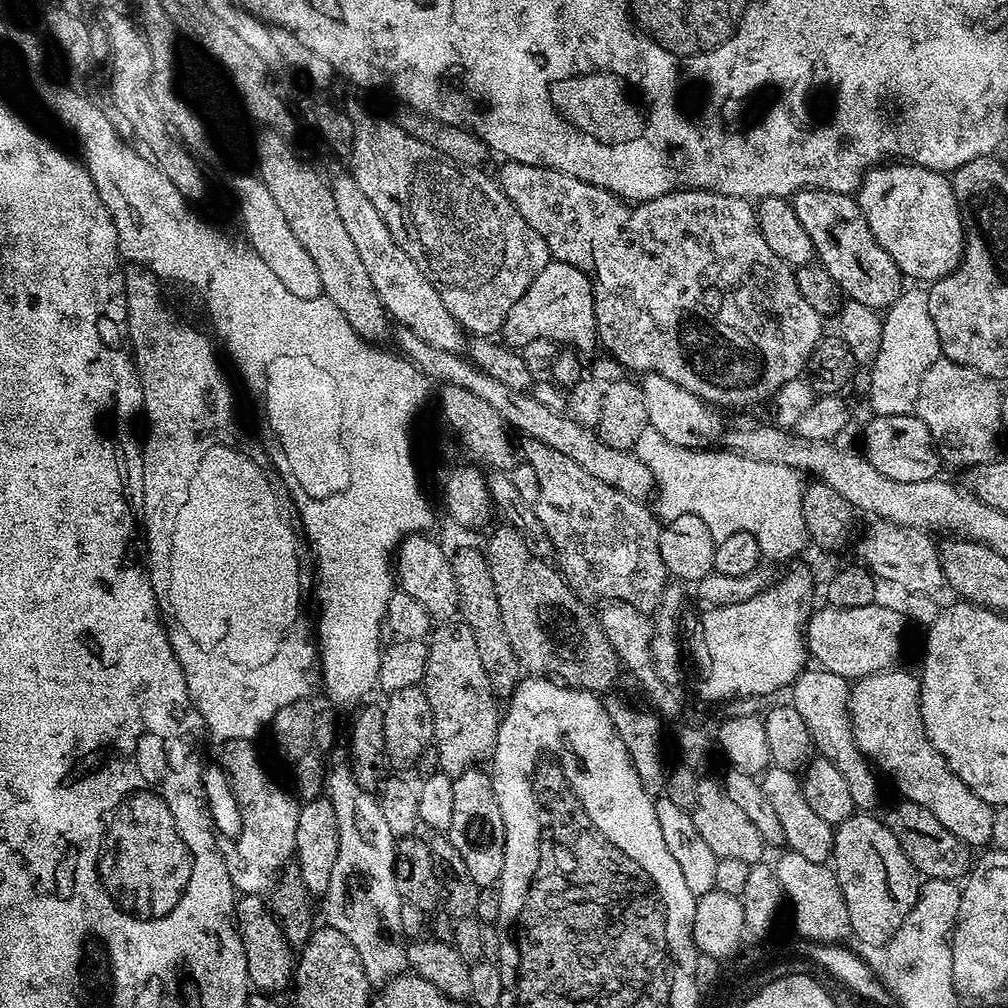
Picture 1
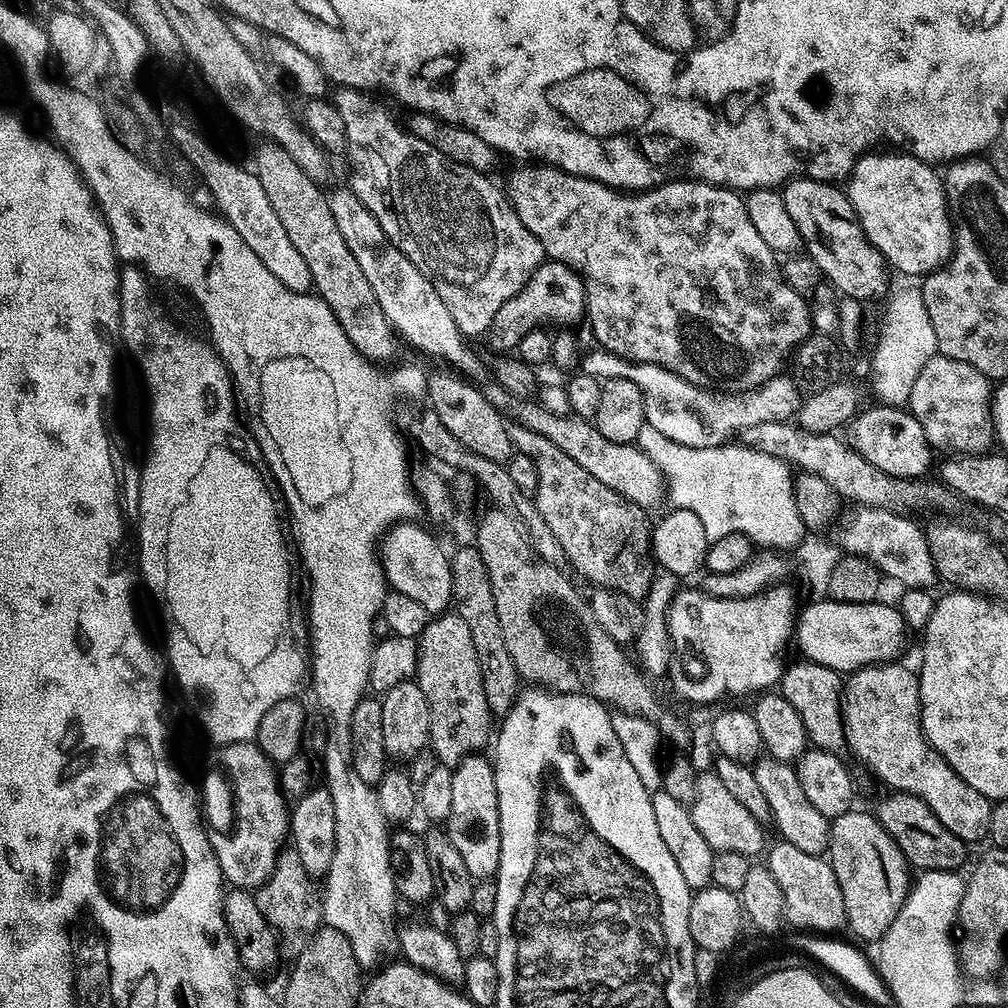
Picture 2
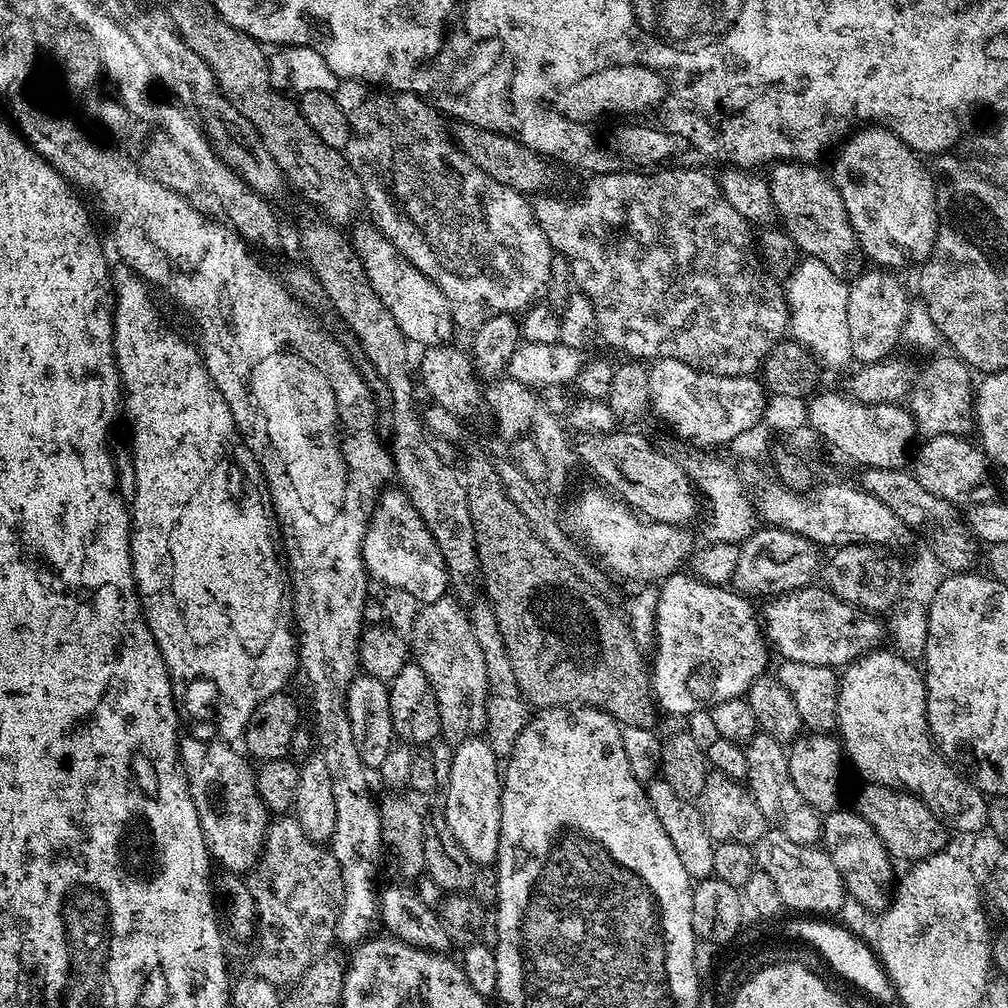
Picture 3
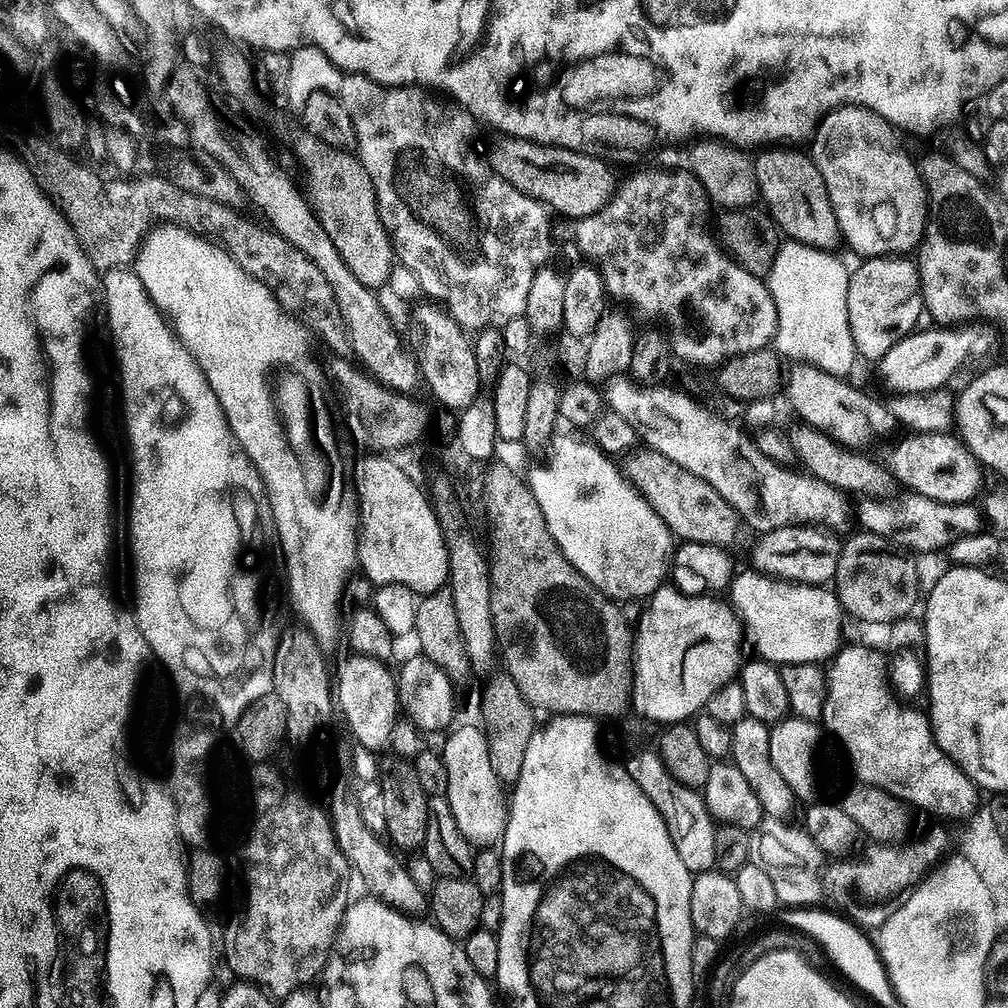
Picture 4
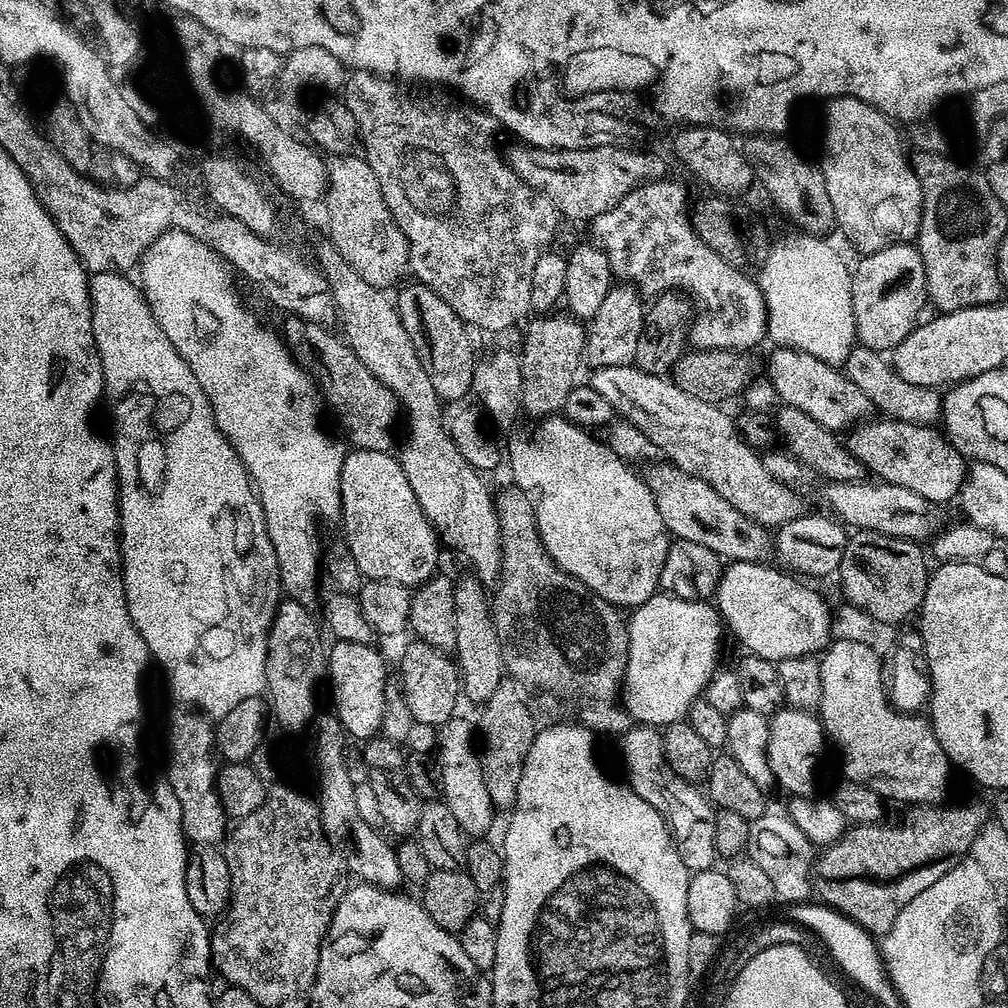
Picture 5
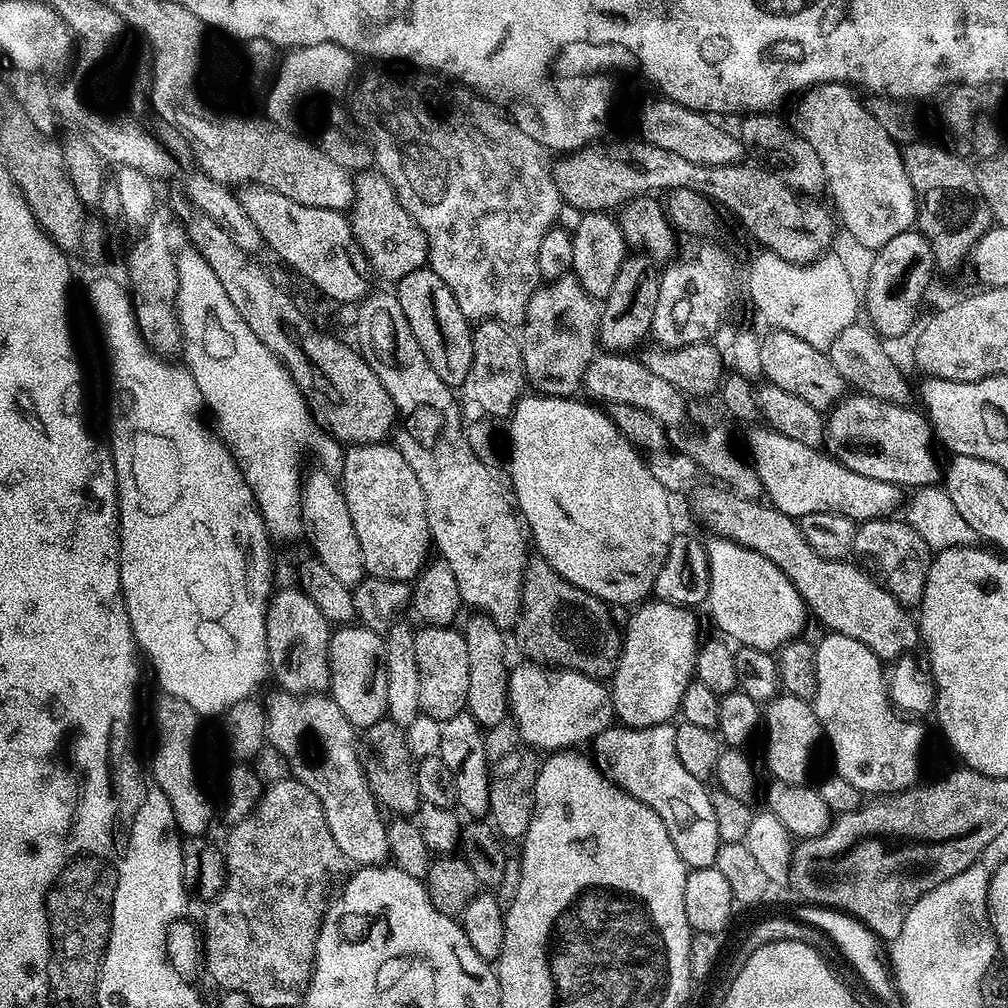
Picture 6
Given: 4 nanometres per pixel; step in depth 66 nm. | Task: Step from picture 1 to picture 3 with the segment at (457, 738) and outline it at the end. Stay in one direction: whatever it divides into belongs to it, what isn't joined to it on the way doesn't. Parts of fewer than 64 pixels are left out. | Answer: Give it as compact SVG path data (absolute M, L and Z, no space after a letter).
M451 598L423 605L420 610L420 617L416 619L414 635L411 637L410 644L414 649L415 663L419 664L420 669L426 674L430 686L436 691L440 731L443 739L459 742L479 737L488 726L486 658L482 658L482 646L478 646L478 638L474 638L469 613L463 612Z

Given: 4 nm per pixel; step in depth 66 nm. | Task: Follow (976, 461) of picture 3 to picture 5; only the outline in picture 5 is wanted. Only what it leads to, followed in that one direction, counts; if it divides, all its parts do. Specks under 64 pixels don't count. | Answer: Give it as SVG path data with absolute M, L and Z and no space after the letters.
M869 419L864 422L869 424L861 423L847 433L849 436L848 440L846 436L846 447L850 455L869 473L873 472L876 475L873 477L886 484L906 486L906 490L914 490L914 494L918 494L933 505L940 504L951 496L953 499L964 485L964 453L959 452L941 433L940 437L935 432L935 427L911 424L905 420L879 419Z

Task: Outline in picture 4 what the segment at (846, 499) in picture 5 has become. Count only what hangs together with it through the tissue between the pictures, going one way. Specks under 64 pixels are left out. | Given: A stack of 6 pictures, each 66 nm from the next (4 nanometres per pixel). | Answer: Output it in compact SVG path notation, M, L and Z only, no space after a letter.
M901 495L890 500L861 499L859 525L863 531L885 536L889 542L913 553L947 549L950 543L948 528L956 536L975 536L981 531L982 512L979 507L975 508L977 506L975 503L947 504L934 502L925 496L904 495L908 496Z

